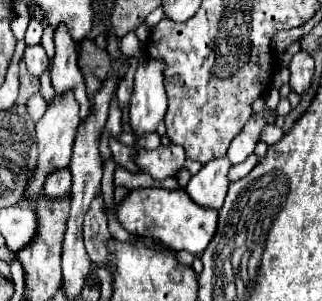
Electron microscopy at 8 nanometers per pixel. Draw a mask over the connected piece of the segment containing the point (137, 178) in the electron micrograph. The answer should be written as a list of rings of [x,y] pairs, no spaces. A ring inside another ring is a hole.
[[[123,167],[115,169],[115,181],[113,183],[115,183],[115,187],[121,185],[121,187],[127,187],[129,191],[141,189],[141,187],[167,187],[167,189],[175,189],[177,187],[177,181],[173,177],[163,179],[163,181],[155,181],[145,173],[131,173],[131,171],[123,169]]]

